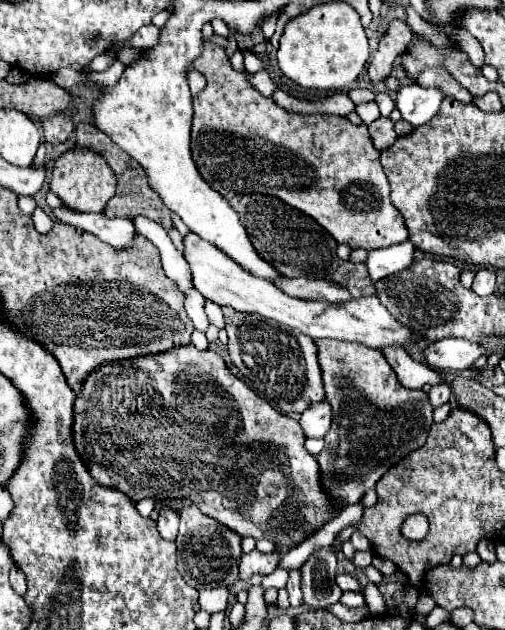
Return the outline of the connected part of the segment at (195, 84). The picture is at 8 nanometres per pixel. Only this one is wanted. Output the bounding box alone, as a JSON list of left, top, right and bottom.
[188,69,206,95]

